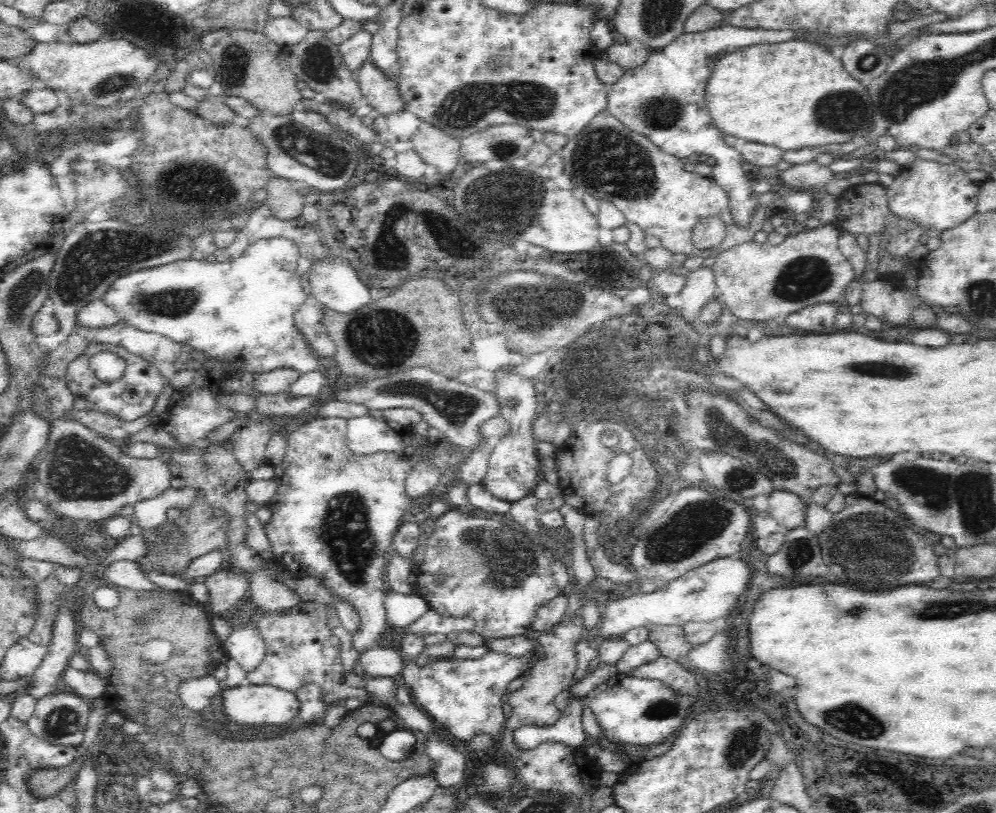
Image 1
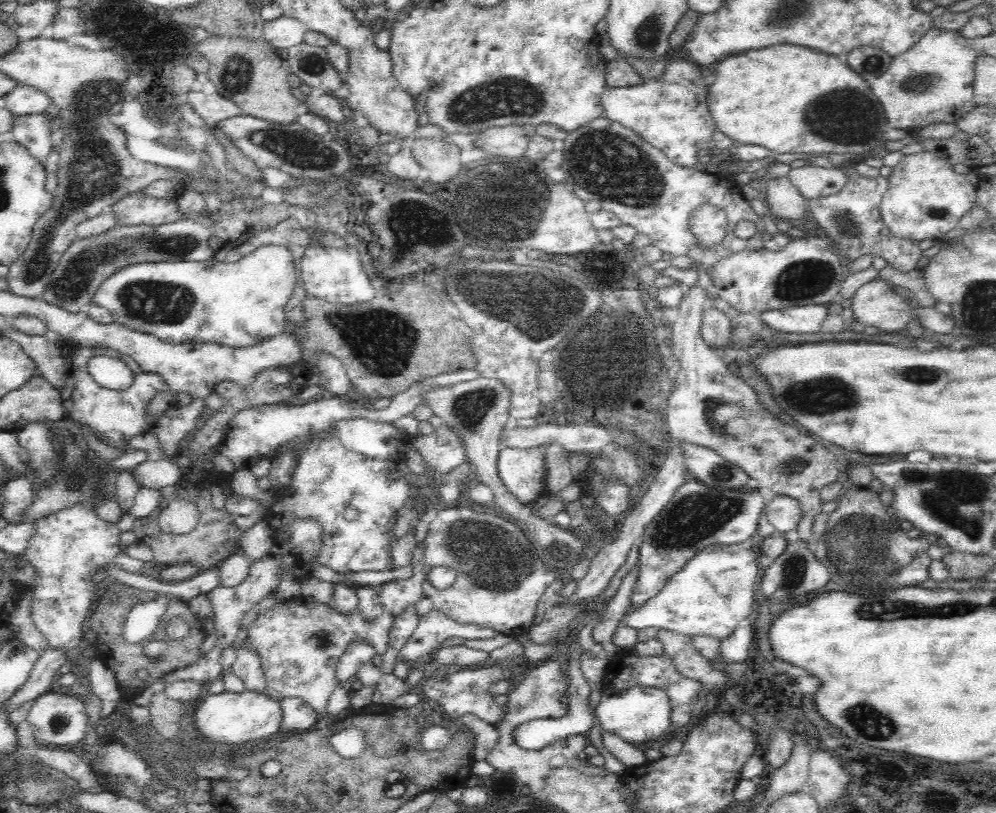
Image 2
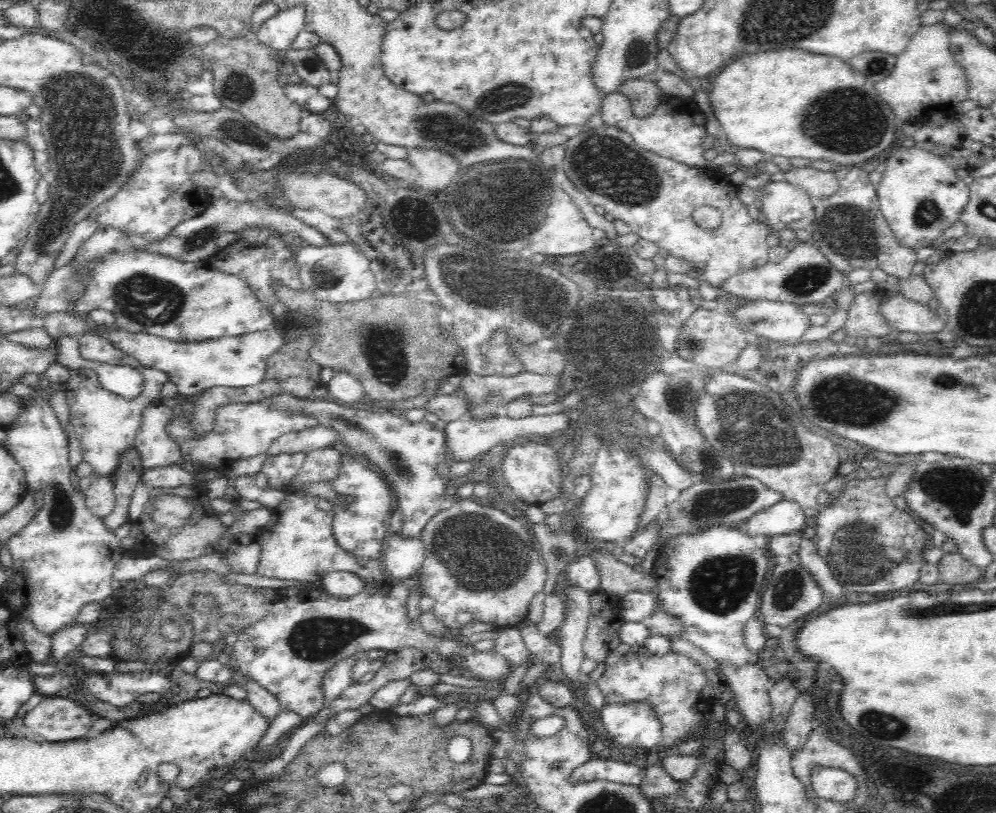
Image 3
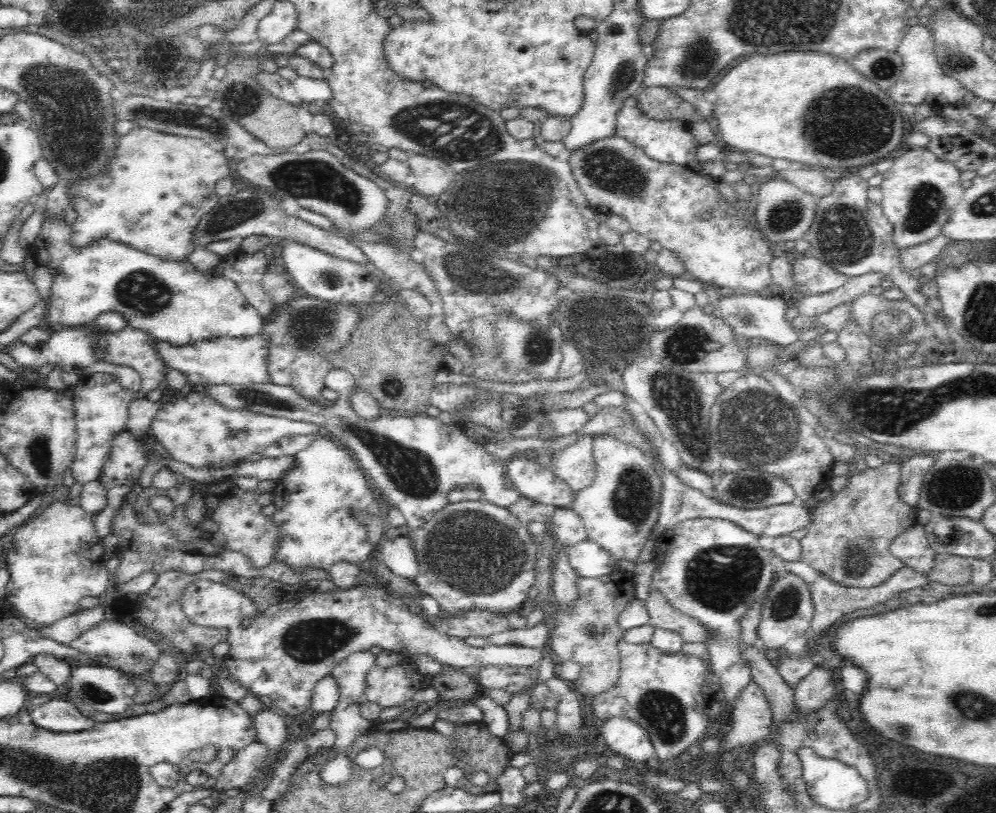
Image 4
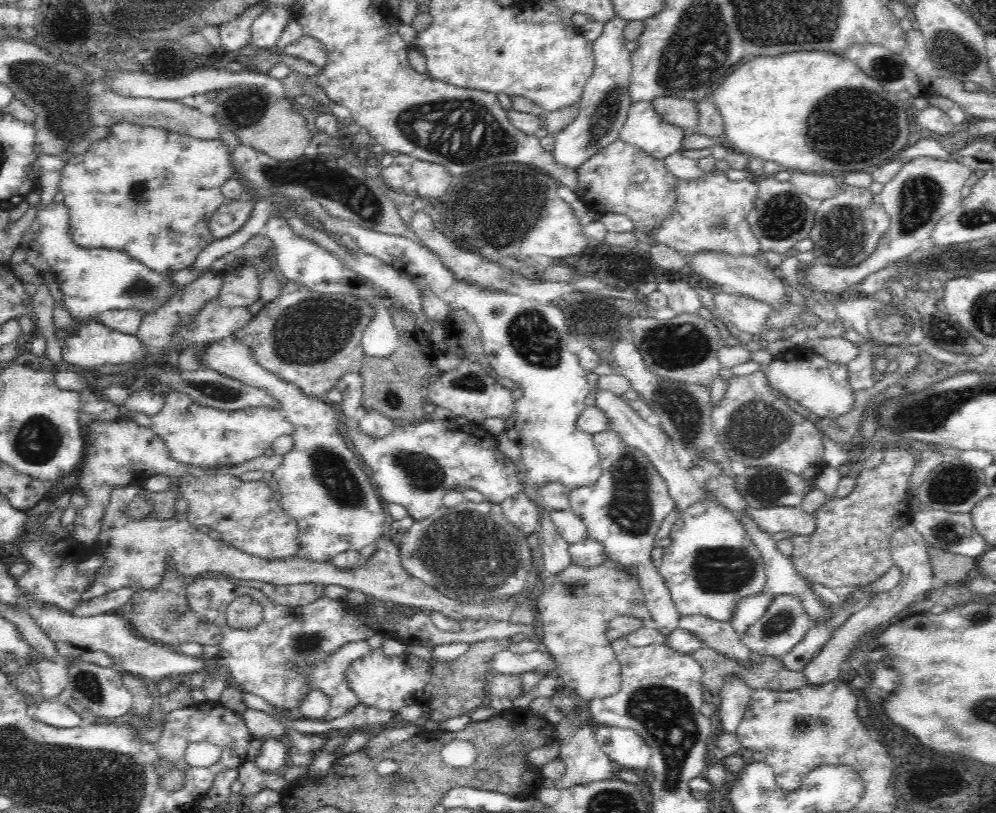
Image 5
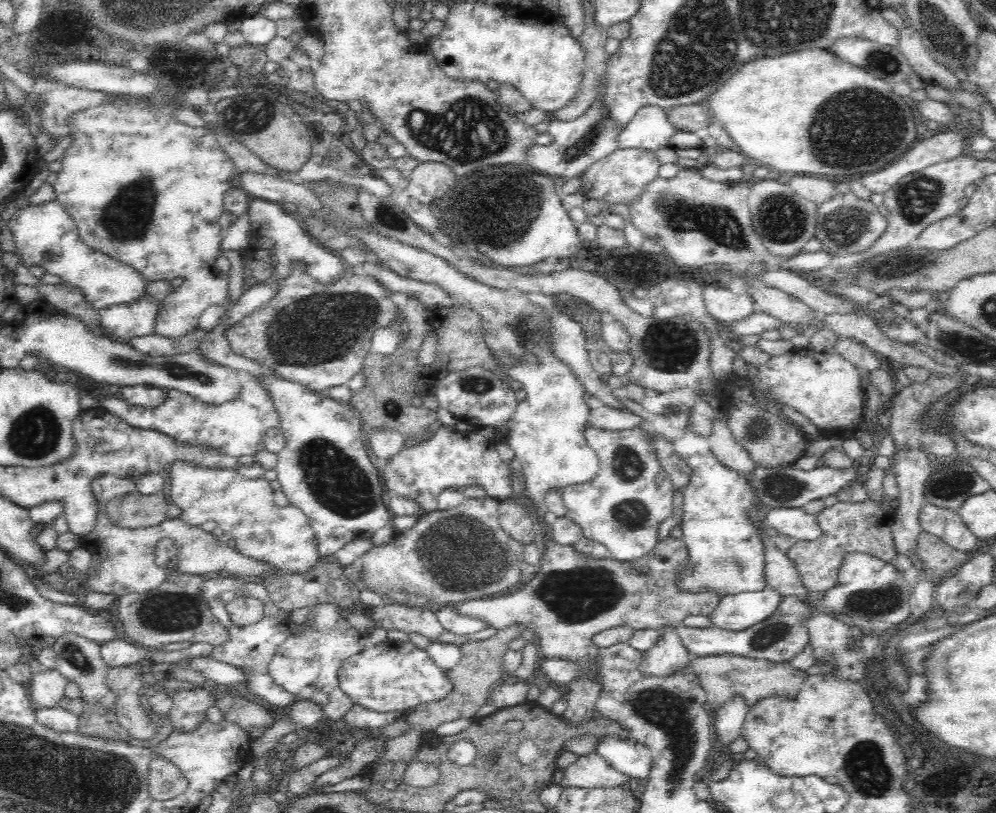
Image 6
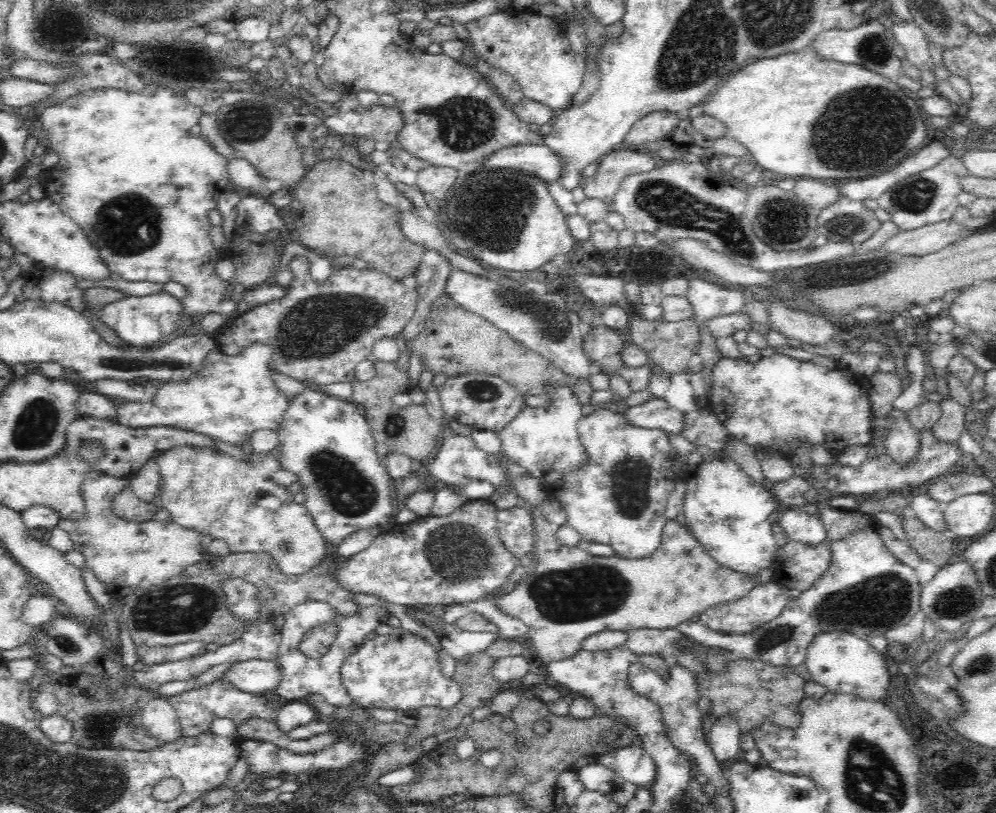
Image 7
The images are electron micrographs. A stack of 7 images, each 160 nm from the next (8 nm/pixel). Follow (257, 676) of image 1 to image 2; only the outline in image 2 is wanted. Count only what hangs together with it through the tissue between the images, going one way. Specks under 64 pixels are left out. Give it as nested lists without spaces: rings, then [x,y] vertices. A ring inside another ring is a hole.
[[[418,543],[413,550],[410,578],[392,580],[379,589],[382,612],[372,619],[364,616],[359,608],[342,614],[329,604],[316,602],[302,594],[288,601],[276,602],[268,610],[260,612],[248,628],[243,642],[258,655],[267,682],[265,693],[278,702],[283,698],[300,698],[322,717],[330,695],[337,687],[333,668],[348,645],[354,641],[366,641],[372,645],[375,654],[383,655],[389,647],[389,630],[395,618],[424,598],[423,582],[427,580],[427,574],[423,569],[423,550],[423,543]]]

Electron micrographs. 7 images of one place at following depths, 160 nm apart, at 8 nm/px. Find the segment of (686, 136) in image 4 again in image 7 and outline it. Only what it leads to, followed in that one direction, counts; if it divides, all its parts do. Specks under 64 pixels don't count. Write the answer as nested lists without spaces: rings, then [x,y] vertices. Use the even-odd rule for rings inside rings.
[[[666,111],[647,114],[639,120],[625,136],[624,147],[636,148],[646,142],[654,142],[662,136],[670,136],[672,131],[682,125],[679,115]]]

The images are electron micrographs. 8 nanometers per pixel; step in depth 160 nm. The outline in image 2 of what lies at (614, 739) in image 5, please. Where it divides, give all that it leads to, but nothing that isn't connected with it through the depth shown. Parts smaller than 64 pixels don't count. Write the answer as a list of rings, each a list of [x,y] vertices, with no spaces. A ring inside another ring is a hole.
[[[634,687],[622,692],[604,692],[595,709],[595,718],[604,732],[614,734],[627,743],[652,742],[670,728],[670,703],[666,691]]]

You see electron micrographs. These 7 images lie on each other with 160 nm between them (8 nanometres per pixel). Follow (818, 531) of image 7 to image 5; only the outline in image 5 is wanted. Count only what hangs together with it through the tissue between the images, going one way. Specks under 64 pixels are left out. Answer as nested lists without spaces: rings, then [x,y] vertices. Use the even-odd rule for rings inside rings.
[[[777,506],[772,508],[752,508],[747,514],[755,520],[764,532],[770,535],[776,532],[790,532],[792,536],[810,536],[815,531],[815,516],[802,511],[801,507]]]

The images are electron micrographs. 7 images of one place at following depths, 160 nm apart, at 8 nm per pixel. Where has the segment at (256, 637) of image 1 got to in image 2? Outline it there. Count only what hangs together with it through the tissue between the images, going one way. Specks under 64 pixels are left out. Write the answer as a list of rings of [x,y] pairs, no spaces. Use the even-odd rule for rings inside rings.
[[[243,645],[236,650],[236,654],[235,661],[231,666],[231,672],[244,683],[246,691],[265,693],[267,682],[254,649]]]

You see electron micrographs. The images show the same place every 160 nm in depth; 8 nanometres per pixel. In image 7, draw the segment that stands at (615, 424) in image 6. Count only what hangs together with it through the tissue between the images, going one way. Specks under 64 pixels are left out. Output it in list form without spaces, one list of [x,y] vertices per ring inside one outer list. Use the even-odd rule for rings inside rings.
[[[652,397],[642,404],[629,407],[623,416],[634,426],[678,435],[683,434],[685,414],[669,406],[664,399]]]

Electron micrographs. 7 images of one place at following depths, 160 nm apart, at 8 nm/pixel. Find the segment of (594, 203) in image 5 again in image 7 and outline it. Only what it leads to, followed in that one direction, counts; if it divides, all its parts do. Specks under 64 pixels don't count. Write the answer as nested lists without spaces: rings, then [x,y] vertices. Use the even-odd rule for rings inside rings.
[[[619,147],[601,158],[595,175],[584,180],[582,187],[586,198],[598,198],[606,203],[606,206],[610,206],[613,204],[613,198],[622,178],[636,172],[650,172],[662,162],[659,155],[639,153],[631,147]]]

